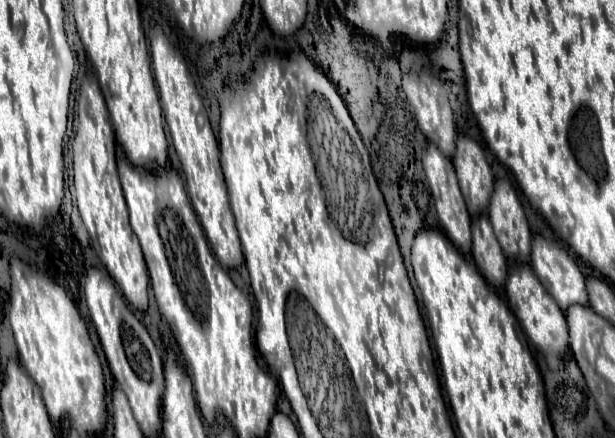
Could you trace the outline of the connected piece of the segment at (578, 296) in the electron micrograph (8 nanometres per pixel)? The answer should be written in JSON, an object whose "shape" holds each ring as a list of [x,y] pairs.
{"shape":[[[536,234],[532,240],[530,264],[538,280],[564,312],[570,304],[588,304],[584,276],[568,250],[558,242]]]}

